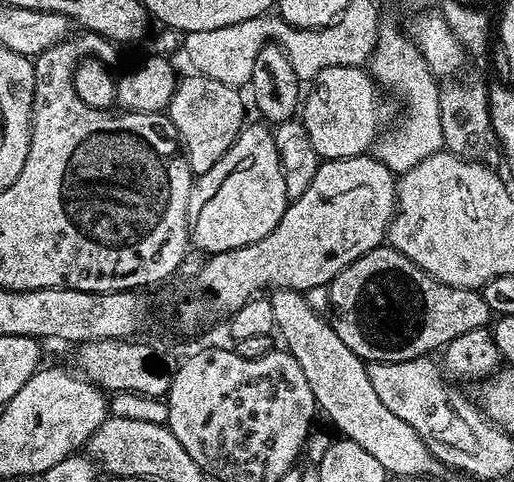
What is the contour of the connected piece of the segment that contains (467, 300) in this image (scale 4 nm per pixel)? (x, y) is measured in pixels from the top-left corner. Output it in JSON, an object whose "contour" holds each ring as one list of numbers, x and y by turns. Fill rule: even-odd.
{"contour":[[382,245,359,257,343,269,329,284,329,311,333,328,339,333,343,345,351,349,366,364,398,363,428,356,429,351,440,352,455,337,471,333,471,329,489,327,491,312,483,301,480,290,471,287,452,287,431,278,421,267,415,266,396,247]]}

